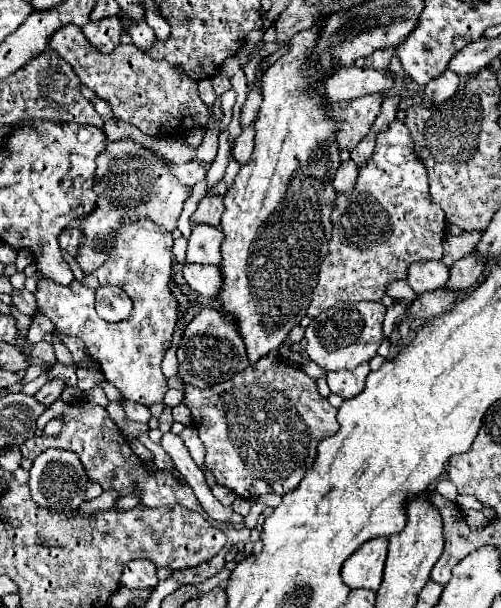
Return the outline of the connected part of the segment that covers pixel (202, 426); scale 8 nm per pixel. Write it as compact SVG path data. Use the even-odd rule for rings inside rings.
M261 357L253 367L245 367L233 379L207 389L183 385L179 377L175 379L177 385L185 391L185 405L191 409L193 425L205 445L207 467L213 471L219 485L231 489L241 499L255 499L265 493L285 495L293 491L311 469L317 457L317 445L325 437L335 435L339 429L335 419L337 409L319 395L315 379L307 377L301 367L291 367L281 359Z

